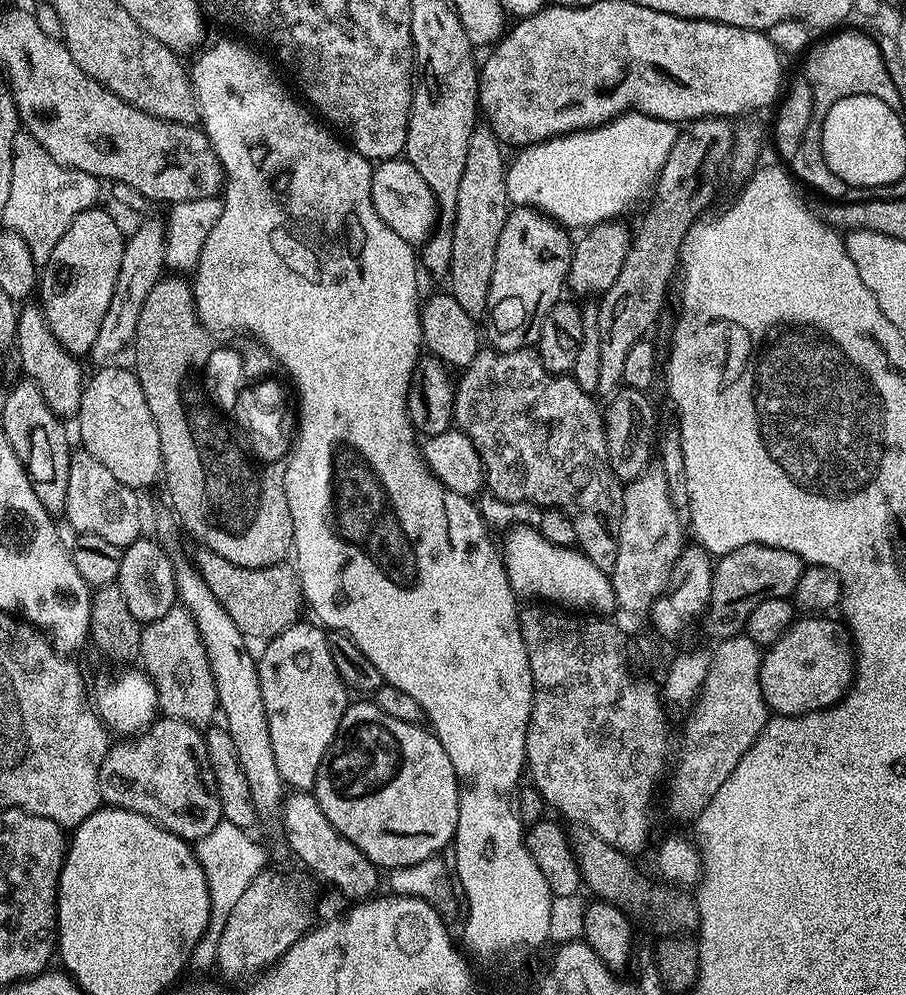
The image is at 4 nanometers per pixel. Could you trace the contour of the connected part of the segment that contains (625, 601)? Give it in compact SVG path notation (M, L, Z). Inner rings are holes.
M649 470L624 488L624 509L618 542L618 558L610 579L616 590L616 603L628 612L651 609L658 594L668 584L672 567L680 556L680 524L671 501L663 471Z

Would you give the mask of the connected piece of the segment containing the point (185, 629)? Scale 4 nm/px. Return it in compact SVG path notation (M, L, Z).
M173 606L162 618L143 625L140 632L140 664L144 675L150 681L151 691L154 693L155 706L165 717L174 720L187 720L193 726L213 713L216 714L216 687L212 684L212 672L208 669L208 659L204 654L204 647L200 642L200 635L193 622L191 614L182 606Z

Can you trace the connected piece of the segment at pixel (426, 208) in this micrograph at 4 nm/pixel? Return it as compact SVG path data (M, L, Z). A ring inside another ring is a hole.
M407 158L386 159L375 165L372 174L372 201L382 222L386 222L386 226L390 226L390 230L394 230L394 234L398 234L398 238L402 238L407 244L423 245L437 227L436 196L422 178L422 174L414 170Z

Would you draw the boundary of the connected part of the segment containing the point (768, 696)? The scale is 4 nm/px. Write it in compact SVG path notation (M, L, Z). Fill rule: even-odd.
M804 614L793 619L792 624L773 644L767 645L760 662L760 685L764 701L776 714L803 714L815 708L829 708L848 691L854 679L854 648L850 636L839 623L824 620L820 614Z

